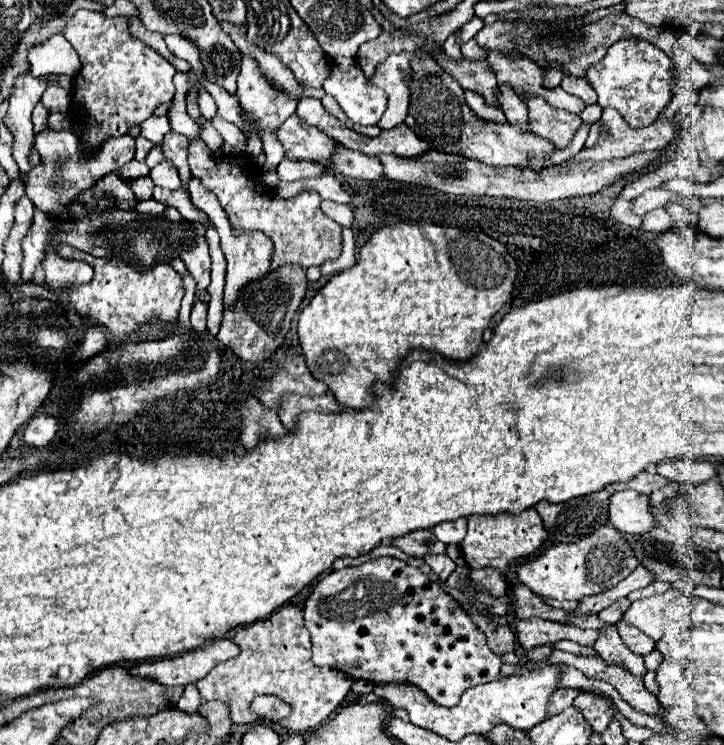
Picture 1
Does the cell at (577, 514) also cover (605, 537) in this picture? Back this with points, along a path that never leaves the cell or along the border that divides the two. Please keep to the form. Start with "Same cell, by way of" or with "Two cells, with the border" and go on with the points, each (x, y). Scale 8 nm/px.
Two cells, with the border (548, 544), (576, 543), (580, 540), (583, 540), (586, 536), (592, 535), (592, 532), (595, 532), (598, 528), (610, 524)

